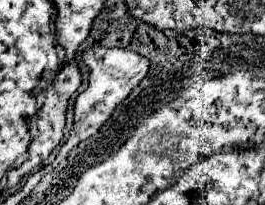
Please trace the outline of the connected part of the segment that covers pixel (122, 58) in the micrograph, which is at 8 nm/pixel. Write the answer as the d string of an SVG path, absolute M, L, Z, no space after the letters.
M89 47L83 51L83 63L91 69L91 85L87 91L79 93L75 99L75 123L71 129L71 135L67 143L59 151L59 159L67 157L69 151L79 145L81 141L93 137L101 125L113 115L115 107L139 85L139 81L147 75L149 71L149 61L141 57L139 53L127 51L127 49L115 49L115 47Z

